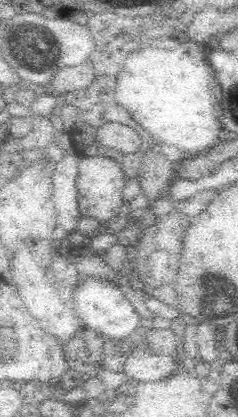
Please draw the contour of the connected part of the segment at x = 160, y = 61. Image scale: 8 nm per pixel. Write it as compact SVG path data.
M190 36L174 47L145 46L129 53L127 64L116 75L117 90L114 89L114 92L117 102L125 106L127 112L145 128L158 148L165 142L187 152L201 152L219 144L221 121L218 91L206 52L207 45L196 42Z

